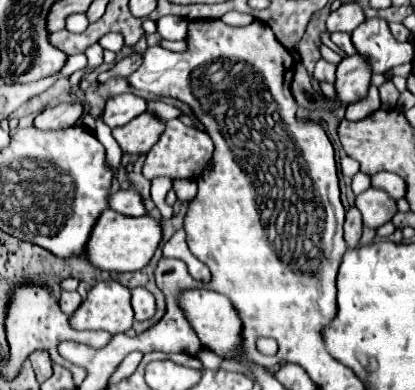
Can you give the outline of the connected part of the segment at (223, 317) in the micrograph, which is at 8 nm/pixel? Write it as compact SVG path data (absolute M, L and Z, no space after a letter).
M192 289L192 291L182 293L180 305L186 311L186 317L188 317L190 325L194 327L196 335L200 337L200 341L204 343L204 347L208 347L210 351L214 351L216 355L220 355L224 359L238 359L236 349L240 343L242 323L238 319L234 305L224 295L214 293L214 291L206 291L206 289Z

